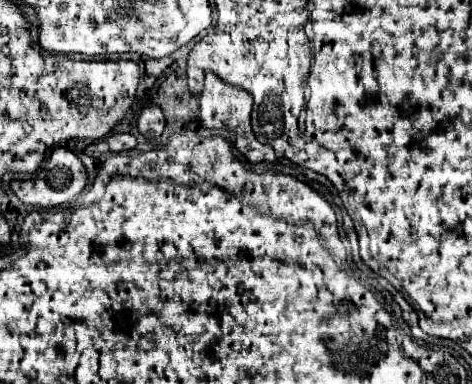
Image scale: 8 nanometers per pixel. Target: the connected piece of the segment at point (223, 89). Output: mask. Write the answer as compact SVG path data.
M206 72L204 90L198 96L200 118L208 130L230 128L230 116L250 116L254 98L242 88L226 84L216 74Z

